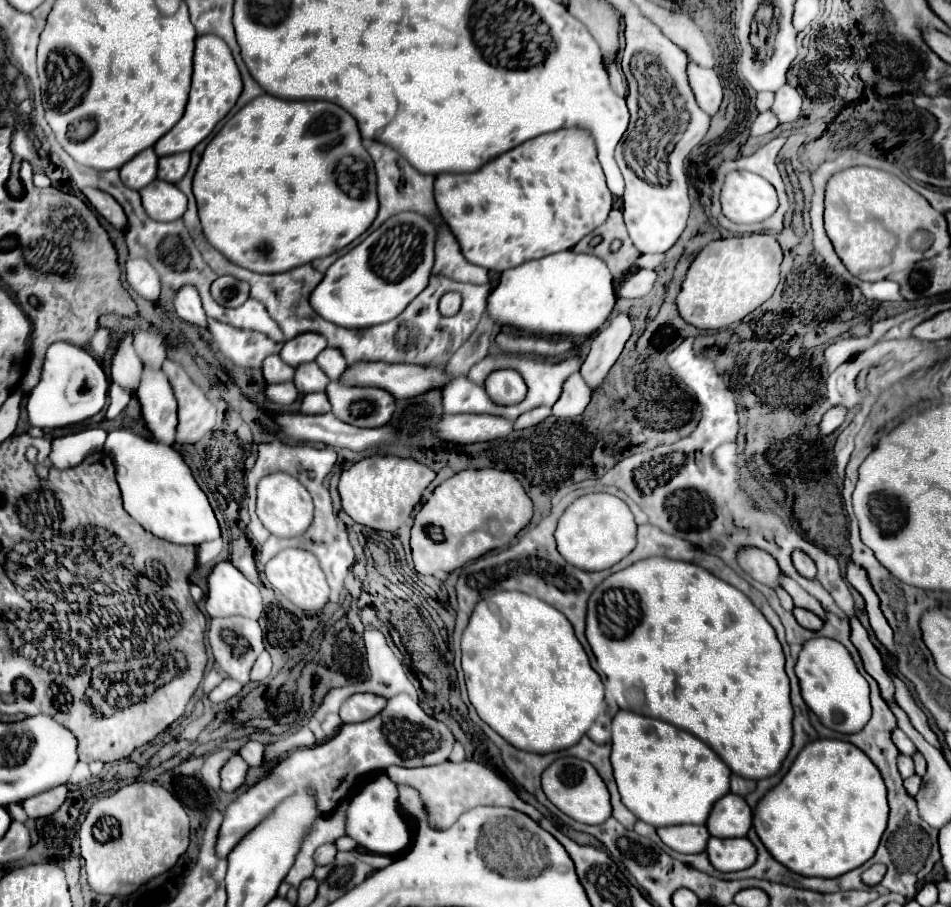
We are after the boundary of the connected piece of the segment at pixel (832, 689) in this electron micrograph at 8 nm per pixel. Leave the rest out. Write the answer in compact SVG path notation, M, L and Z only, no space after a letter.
M814 638L802 646L796 662L796 676L806 706L820 718L820 722L836 732L854 734L870 720L870 688L866 678L858 672L850 652L836 640Z

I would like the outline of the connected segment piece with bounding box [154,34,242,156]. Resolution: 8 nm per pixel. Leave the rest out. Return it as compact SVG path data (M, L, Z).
M214 34L198 36L196 38L196 50L194 50L192 90L190 90L190 98L188 98L184 118L154 144L156 156L168 156L168 154L192 150L232 110L240 92L242 92L240 72L236 68L236 62L234 62L232 52L226 46L226 42L222 42L222 38L218 38Z

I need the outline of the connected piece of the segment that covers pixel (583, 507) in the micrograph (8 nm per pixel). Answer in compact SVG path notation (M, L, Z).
M586 494L574 500L556 528L558 552L566 562L582 570L606 570L626 558L636 546L634 514L624 500L612 494Z

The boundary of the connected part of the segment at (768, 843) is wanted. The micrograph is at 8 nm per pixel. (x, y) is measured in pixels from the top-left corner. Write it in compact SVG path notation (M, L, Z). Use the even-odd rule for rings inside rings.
M822 738L808 742L800 750L786 776L762 796L752 812L754 830L774 860L778 860L782 866L796 874L820 878L842 876L870 860L886 830L886 822L886 786L878 768L856 746L842 740Z

